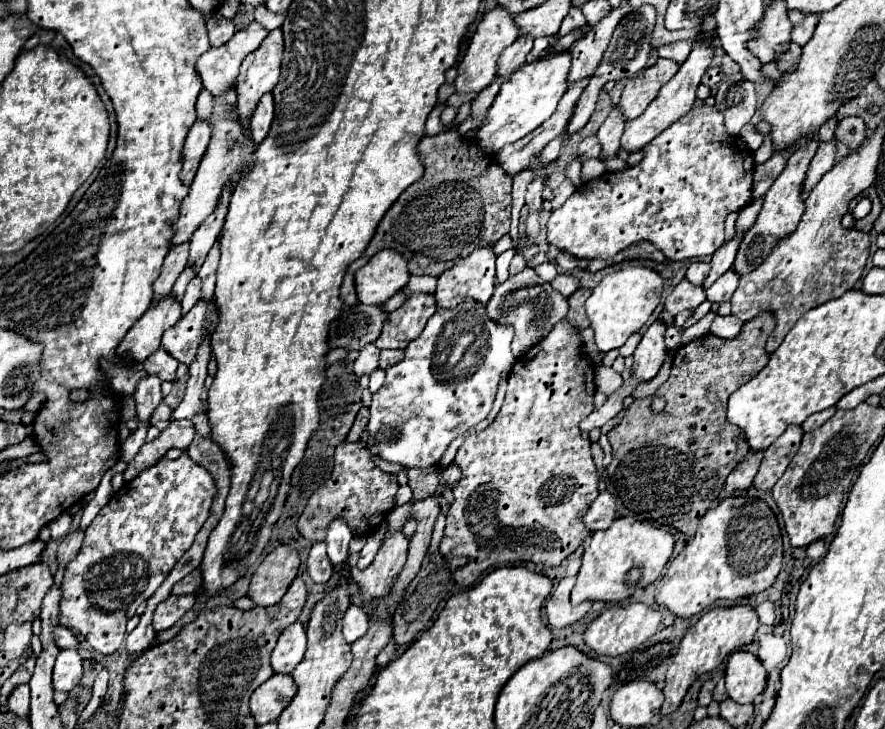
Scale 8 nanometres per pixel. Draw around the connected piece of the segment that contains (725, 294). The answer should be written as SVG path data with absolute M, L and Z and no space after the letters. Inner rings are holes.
M728 269L728 273L724 273L724 277L718 277L716 283L706 291L708 301L724 303L732 297L736 287L738 287L738 273L734 269Z

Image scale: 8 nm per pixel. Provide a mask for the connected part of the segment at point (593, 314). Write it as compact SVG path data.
M628 267L604 277L586 299L586 315L590 319L590 329L594 331L596 347L602 353L622 347L626 339L648 321L648 317L660 303L660 291L662 277L646 267Z

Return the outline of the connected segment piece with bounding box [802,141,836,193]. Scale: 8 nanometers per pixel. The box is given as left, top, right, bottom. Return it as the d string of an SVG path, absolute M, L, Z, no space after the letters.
M834 141L820 143L814 159L810 161L810 167L808 167L808 173L806 173L806 179L804 179L804 185L802 185L802 193L808 193L820 181L820 177L834 165L834 161L836 161Z

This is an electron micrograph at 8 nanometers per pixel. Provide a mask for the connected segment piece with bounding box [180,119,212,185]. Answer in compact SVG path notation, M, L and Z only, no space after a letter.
M206 119L206 121L196 121L186 137L186 145L184 145L184 151L182 151L182 159L184 159L184 167L182 167L182 173L180 173L180 179L190 185L196 171L198 171L198 165L206 153L206 147L210 143L210 137L212 137L212 123Z

